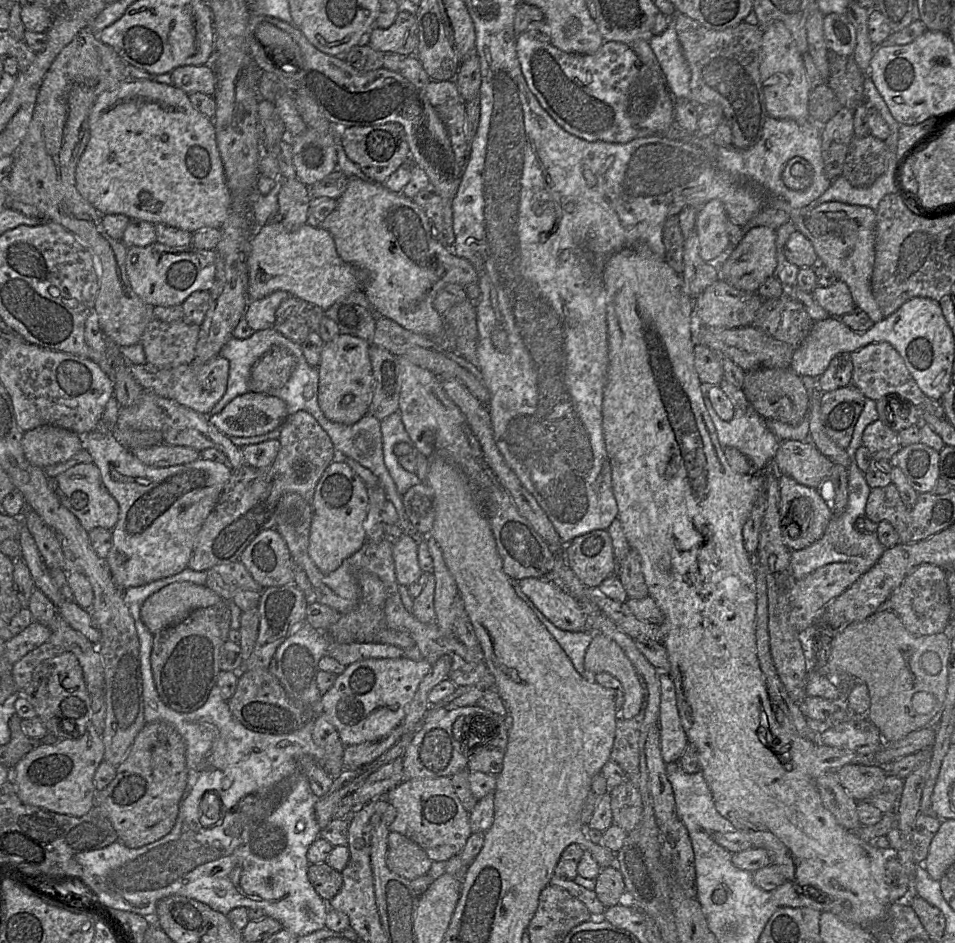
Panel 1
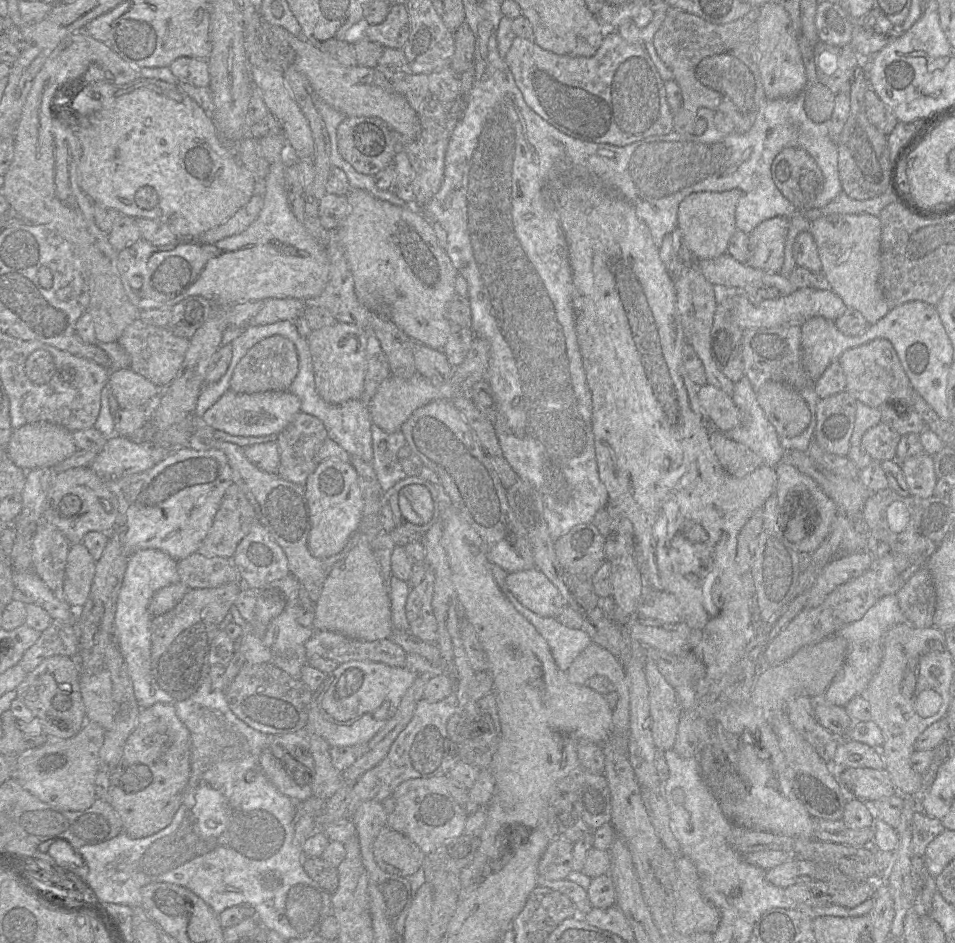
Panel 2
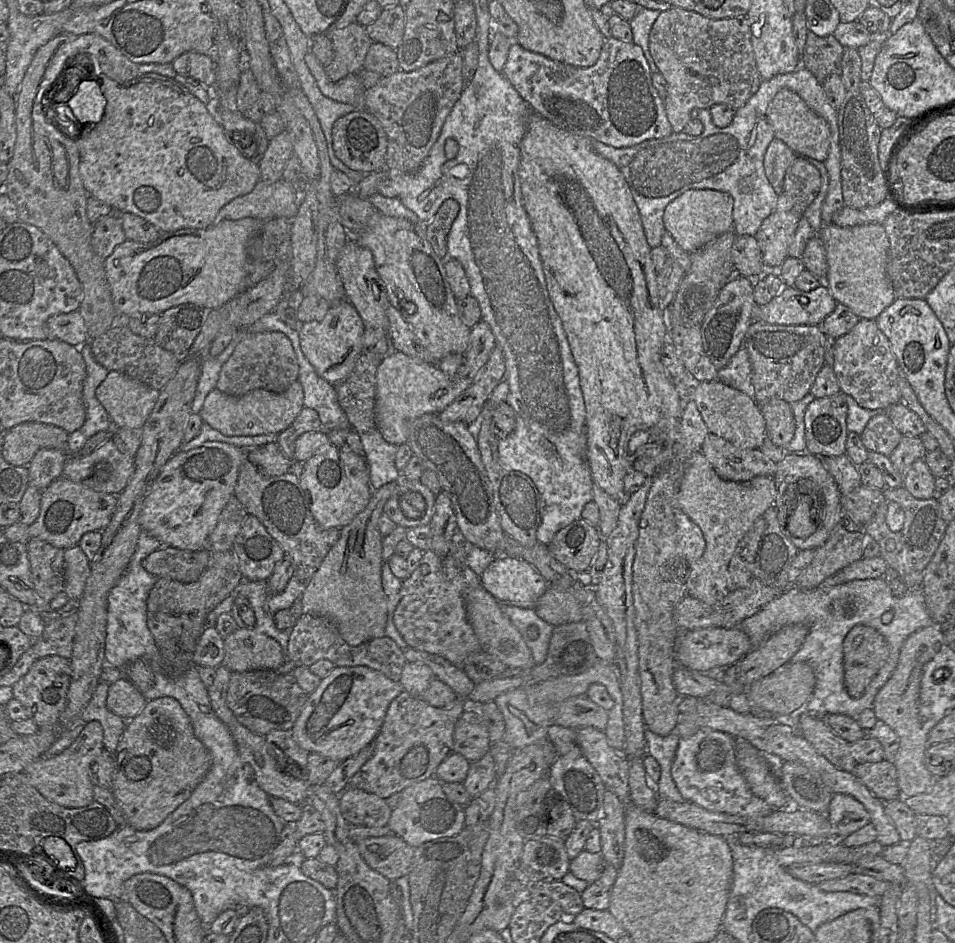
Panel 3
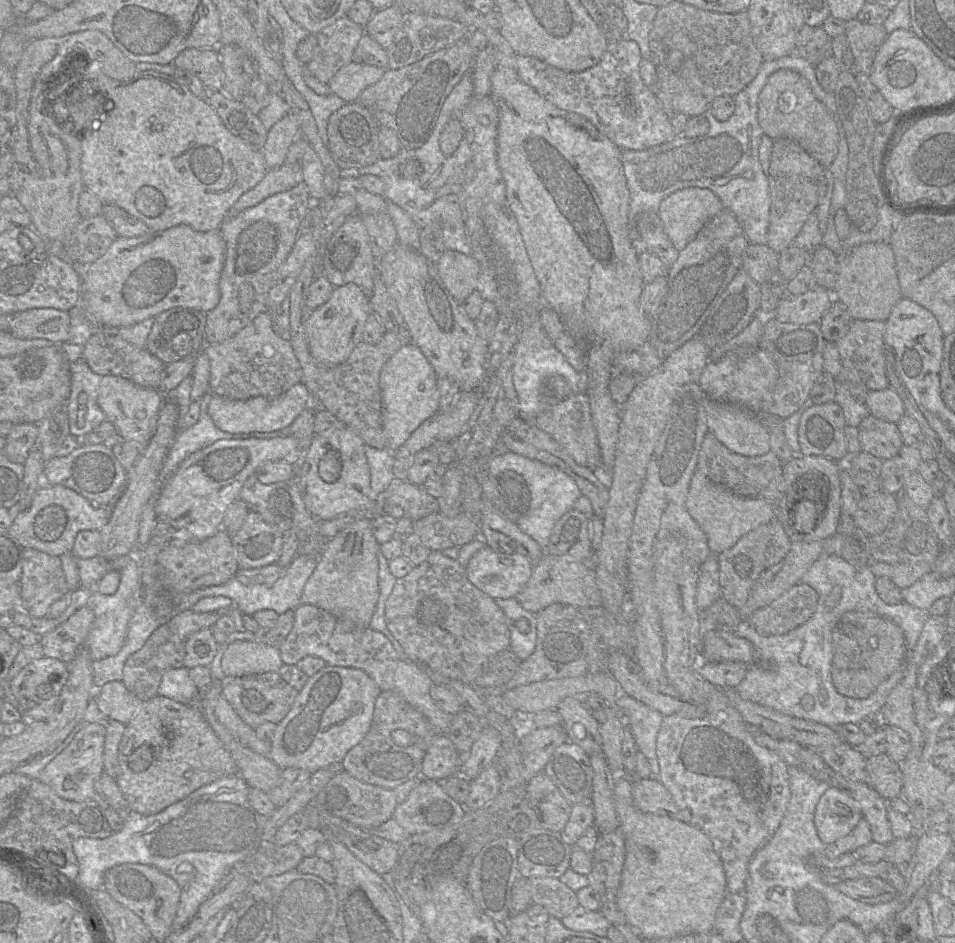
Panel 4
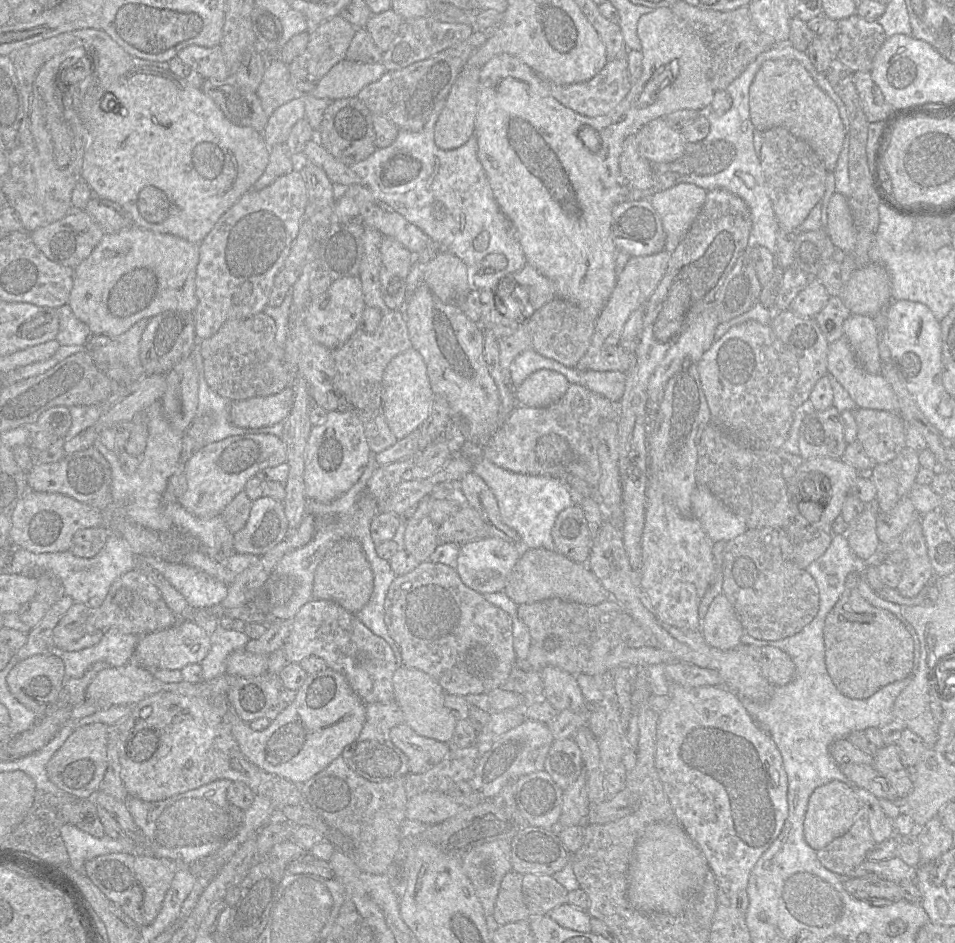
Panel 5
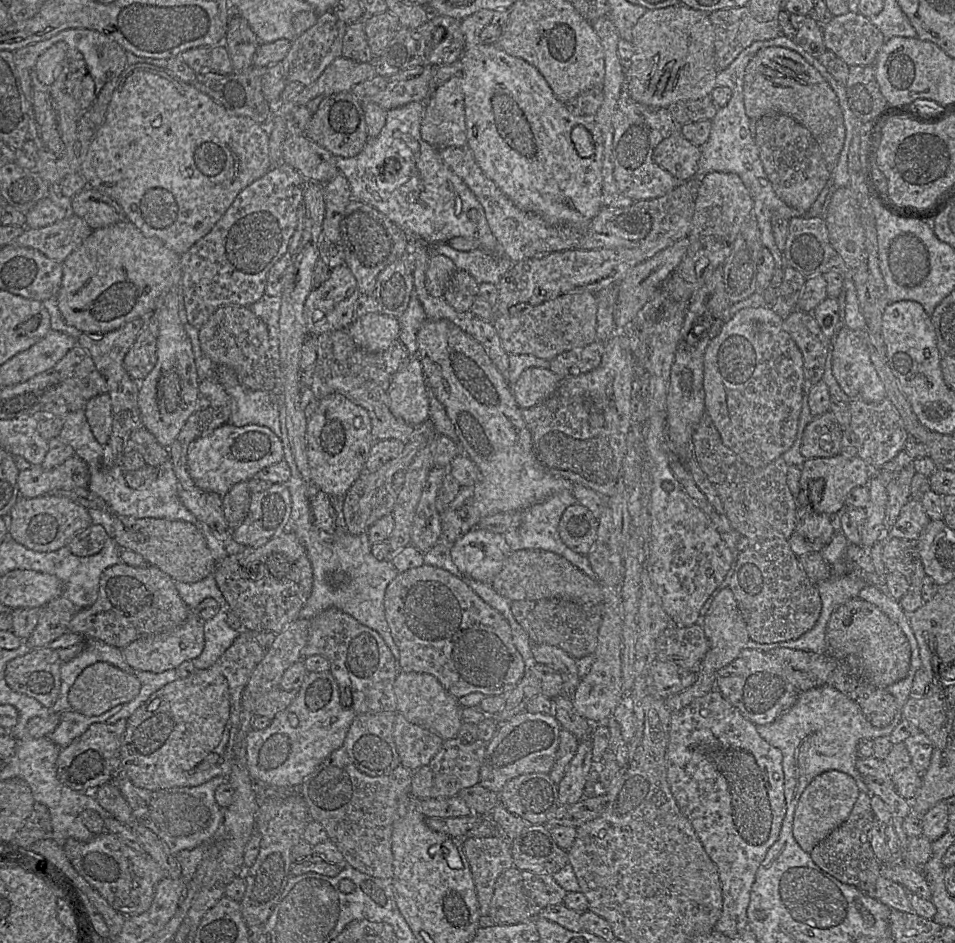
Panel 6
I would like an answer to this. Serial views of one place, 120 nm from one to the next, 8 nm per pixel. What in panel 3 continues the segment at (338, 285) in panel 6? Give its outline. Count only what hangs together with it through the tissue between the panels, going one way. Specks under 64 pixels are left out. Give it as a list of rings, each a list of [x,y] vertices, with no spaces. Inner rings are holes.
[[[344,300],[332,305],[322,320],[302,324],[300,347],[317,374],[336,386],[353,371],[361,354],[364,331],[364,323],[357,310],[348,300]]]

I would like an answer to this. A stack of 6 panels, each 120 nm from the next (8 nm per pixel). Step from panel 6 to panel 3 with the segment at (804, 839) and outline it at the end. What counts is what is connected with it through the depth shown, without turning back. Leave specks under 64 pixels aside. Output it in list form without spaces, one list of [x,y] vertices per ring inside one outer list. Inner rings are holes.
[[[841,793],[833,794],[826,815],[838,838],[845,838],[870,823],[863,804],[853,796]]]

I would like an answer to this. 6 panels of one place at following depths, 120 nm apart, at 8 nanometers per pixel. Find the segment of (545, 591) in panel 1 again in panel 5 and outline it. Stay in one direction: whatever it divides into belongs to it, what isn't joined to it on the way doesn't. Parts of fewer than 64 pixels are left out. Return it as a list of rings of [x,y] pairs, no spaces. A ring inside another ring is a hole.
[[[487,537],[460,545],[457,558],[457,573],[463,583],[480,593],[503,592],[508,578],[517,564],[523,549],[501,538]]]

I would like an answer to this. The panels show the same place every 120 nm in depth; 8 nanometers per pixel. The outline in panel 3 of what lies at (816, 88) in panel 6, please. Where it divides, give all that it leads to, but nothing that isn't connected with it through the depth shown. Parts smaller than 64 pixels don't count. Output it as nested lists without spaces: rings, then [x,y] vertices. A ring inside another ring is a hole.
[[[789,89],[778,91],[768,106],[767,116],[775,138],[783,141],[798,156],[820,162],[827,159],[830,146],[830,127],[827,121],[809,108],[797,93]]]

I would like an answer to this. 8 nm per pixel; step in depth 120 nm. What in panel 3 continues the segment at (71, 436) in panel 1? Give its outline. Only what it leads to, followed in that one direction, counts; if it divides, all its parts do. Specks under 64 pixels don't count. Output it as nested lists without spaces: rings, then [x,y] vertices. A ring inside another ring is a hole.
[[[21,423],[4,431],[2,456],[11,465],[28,467],[40,449],[66,451],[68,434],[49,424]]]

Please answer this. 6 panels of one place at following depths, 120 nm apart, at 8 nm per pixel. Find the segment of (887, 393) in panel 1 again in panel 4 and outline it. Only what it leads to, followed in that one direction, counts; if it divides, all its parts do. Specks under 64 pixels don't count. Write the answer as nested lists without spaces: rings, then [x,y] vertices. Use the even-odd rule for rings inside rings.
[[[854,319],[848,332],[836,343],[842,368],[835,379],[844,384],[861,403],[865,403],[869,392],[889,387],[885,370],[884,333],[885,321]]]

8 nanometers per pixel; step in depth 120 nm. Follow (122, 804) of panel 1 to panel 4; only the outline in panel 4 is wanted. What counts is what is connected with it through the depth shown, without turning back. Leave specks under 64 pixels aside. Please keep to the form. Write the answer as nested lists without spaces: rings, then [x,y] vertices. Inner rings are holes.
[[[156,695],[142,701],[136,715],[126,724],[119,745],[119,774],[116,781],[130,809],[145,816],[157,814],[202,786],[238,774],[231,754],[216,735],[200,708]]]

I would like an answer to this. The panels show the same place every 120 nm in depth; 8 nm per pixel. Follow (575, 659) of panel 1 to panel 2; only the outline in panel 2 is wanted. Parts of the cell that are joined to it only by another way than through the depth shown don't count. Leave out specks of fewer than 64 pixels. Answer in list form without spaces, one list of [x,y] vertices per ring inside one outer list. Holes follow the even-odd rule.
[[[504,592],[515,609],[524,616],[546,640],[557,666],[566,671],[575,658],[592,643],[584,629],[573,629],[553,617],[543,617],[525,607],[509,592]]]

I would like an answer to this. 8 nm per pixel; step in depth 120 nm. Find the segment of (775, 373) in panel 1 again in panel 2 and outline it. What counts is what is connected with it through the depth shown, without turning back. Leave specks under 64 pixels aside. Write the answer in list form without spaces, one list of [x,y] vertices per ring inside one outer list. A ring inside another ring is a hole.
[[[775,381],[757,390],[757,401],[779,438],[800,435],[811,420],[810,410],[798,391]]]

